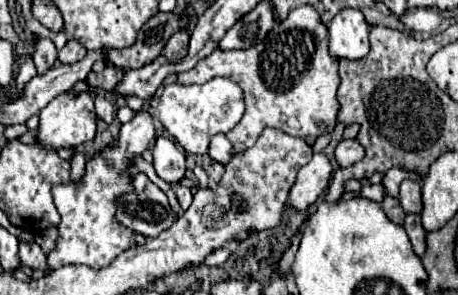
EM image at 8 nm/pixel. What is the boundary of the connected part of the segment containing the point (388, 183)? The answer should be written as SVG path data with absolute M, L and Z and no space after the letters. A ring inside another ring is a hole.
M393 167L393 169L387 171L385 177L383 177L383 185L387 187L387 193L393 195L393 197L397 197L397 195L399 195L399 185L401 185L403 179L413 179L413 181L421 183L421 175L419 175L419 173L407 171L405 167Z

